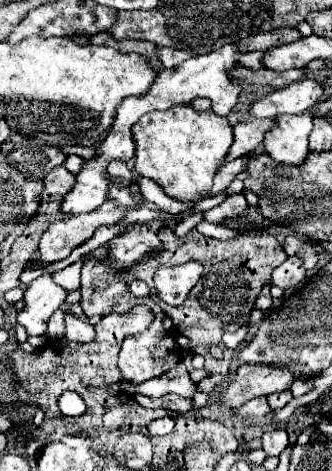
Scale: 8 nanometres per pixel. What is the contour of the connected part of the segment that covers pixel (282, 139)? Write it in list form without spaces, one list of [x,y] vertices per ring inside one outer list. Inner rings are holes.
[[[311,112],[297,116],[275,116],[275,126],[265,132],[265,150],[275,162],[283,164],[303,164],[309,148],[307,138],[313,128]]]

